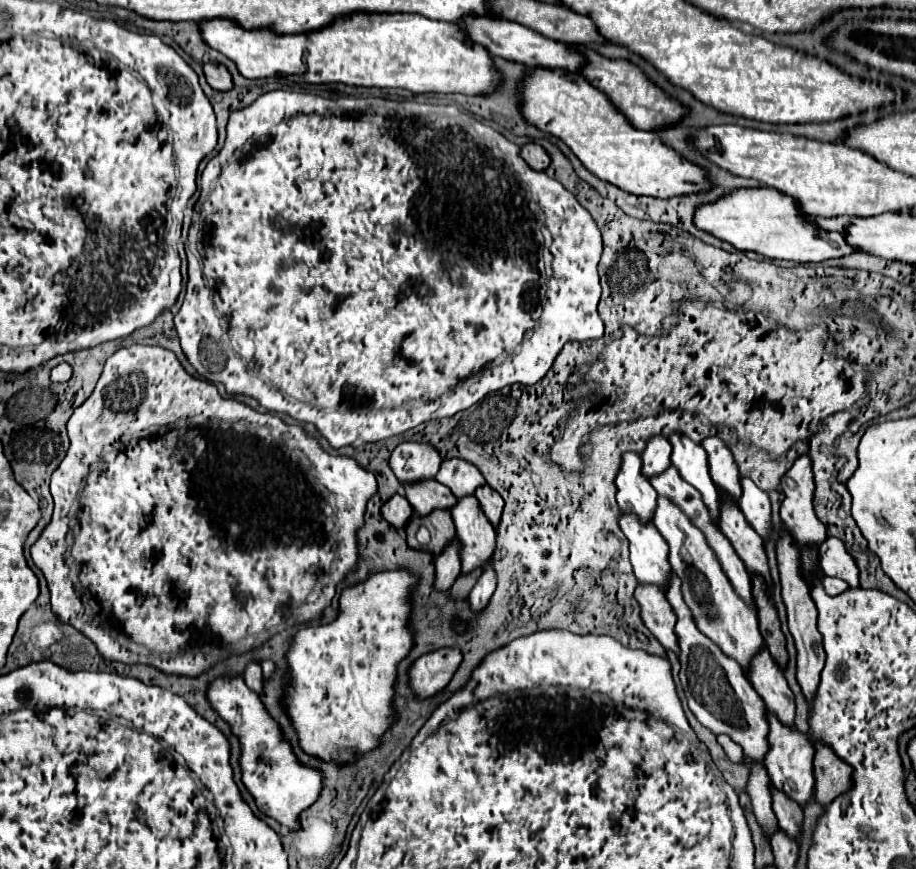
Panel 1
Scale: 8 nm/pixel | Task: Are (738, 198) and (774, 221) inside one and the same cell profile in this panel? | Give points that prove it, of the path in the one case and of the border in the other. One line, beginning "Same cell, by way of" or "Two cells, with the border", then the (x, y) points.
Same cell, by way of (756, 214)

